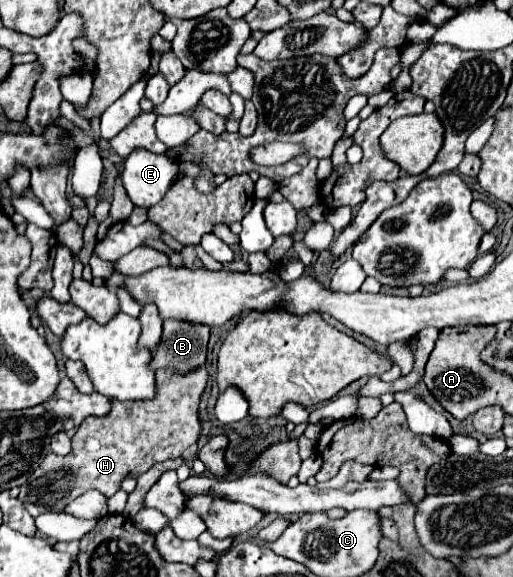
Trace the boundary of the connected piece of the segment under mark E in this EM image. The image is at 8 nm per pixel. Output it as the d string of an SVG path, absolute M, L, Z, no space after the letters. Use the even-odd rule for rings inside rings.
M135 150L131 158L125 158L123 184L135 206L151 208L161 202L169 186L175 182L179 164L165 154L149 154L147 150Z

